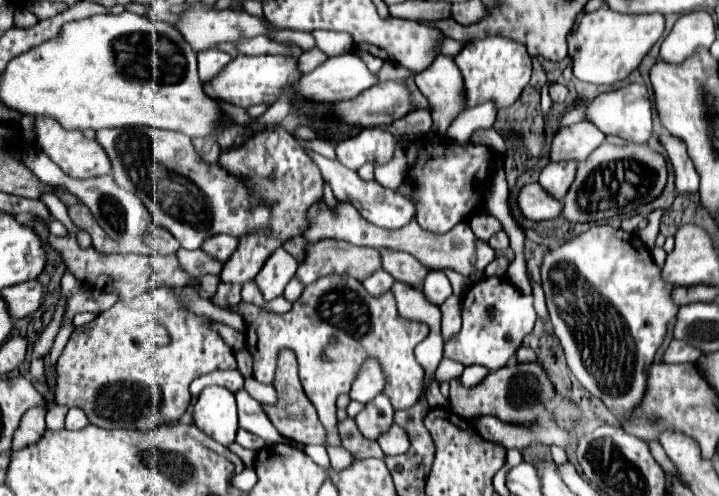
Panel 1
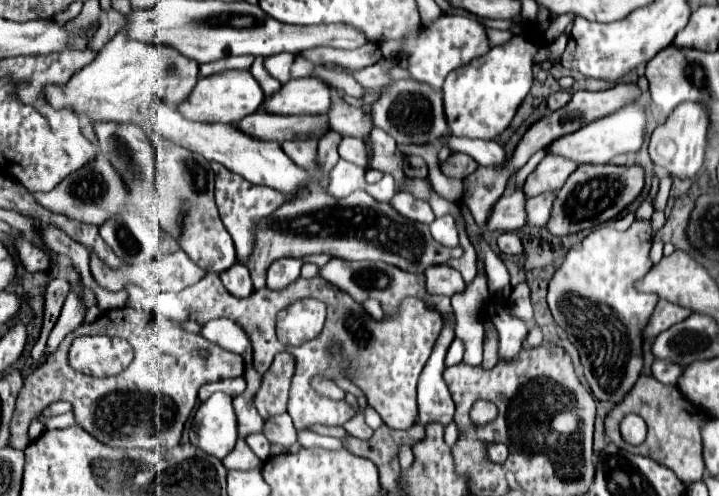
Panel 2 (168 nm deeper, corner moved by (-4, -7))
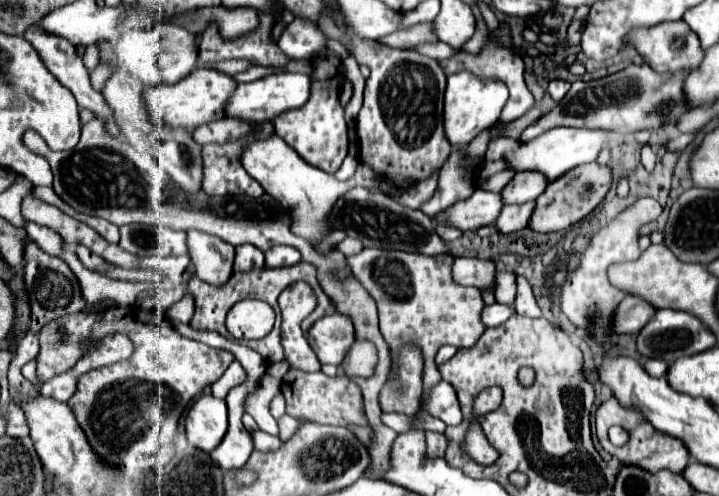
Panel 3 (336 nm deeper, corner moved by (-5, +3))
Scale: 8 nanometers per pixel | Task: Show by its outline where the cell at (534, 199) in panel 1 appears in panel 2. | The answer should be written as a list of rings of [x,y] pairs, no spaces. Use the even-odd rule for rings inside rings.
[[[521,189],[513,191],[511,195],[503,195],[491,213],[491,223],[487,229],[501,229],[501,231],[515,231],[527,225],[527,197]]]

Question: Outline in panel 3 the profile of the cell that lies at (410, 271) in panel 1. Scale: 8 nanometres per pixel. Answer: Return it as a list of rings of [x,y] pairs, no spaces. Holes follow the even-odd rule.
[[[458,257],[452,267],[452,277],[460,285],[474,285],[478,289],[496,285],[496,265],[490,259]]]

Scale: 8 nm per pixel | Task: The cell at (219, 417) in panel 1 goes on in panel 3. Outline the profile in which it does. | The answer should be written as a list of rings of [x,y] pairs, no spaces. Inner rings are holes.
[[[212,395],[200,397],[186,415],[186,439],[192,447],[210,453],[216,449],[228,429],[226,401]]]

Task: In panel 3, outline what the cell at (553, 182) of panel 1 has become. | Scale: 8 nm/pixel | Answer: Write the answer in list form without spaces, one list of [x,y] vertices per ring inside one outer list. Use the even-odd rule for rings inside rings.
[[[530,201],[528,205],[518,205],[518,207],[516,205],[506,205],[506,207],[502,207],[500,215],[496,217],[494,227],[502,235],[520,231],[528,225],[528,217],[532,215],[532,209],[534,209],[534,201]]]

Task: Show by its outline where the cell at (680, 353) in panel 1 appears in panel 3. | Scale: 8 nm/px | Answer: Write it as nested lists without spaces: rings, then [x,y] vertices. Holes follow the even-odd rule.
[[[648,359],[644,363],[644,369],[652,377],[664,377],[666,371],[668,371],[668,365],[664,365],[664,361],[660,361],[660,359]]]

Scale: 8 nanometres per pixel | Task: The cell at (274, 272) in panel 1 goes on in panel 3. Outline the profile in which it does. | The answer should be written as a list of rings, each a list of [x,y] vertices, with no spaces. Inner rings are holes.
[[[274,245],[272,249],[266,251],[266,267],[286,267],[286,265],[296,265],[300,261],[302,255],[296,247]]]

